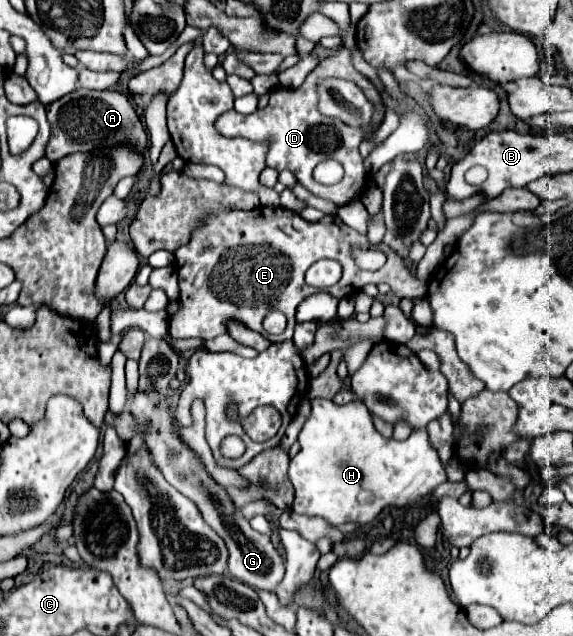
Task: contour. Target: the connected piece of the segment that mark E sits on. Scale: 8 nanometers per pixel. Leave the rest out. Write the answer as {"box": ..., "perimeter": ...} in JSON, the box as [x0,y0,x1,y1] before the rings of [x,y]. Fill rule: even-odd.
{"box":[169,207,427,341],"perimeter":[[[255,207],[251,211],[225,211],[225,213],[219,213],[217,217],[209,219],[201,229],[197,229],[193,233],[193,239],[183,245],[181,249],[175,251],[175,267],[177,267],[177,275],[179,275],[179,311],[169,317],[169,333],[177,339],[191,339],[191,337],[199,337],[199,339],[211,339],[211,337],[217,337],[217,335],[223,335],[225,333],[225,327],[223,323],[227,319],[237,319],[241,323],[245,323],[249,329],[261,333],[263,337],[267,337],[269,341],[285,341],[285,339],[291,339],[293,337],[293,327],[295,327],[295,309],[297,305],[313,295],[317,289],[315,287],[309,287],[305,283],[305,271],[315,263],[319,261],[321,257],[327,257],[327,259],[335,259],[341,263],[343,267],[343,275],[341,279],[337,281],[335,287],[329,287],[327,293],[331,293],[333,297],[337,299],[343,299],[343,297],[349,297],[357,291],[361,291],[367,283],[387,283],[391,287],[391,291],[397,295],[397,297],[425,297],[427,293],[427,281],[419,281],[407,263],[401,263],[401,259],[397,259],[397,255],[393,255],[393,251],[389,251],[389,247],[385,247],[385,243],[379,243],[375,245],[377,249],[385,251],[387,255],[387,263],[377,269],[377,271],[363,271],[355,265],[353,257],[351,257],[351,245],[353,241],[357,243],[357,247],[371,247],[369,239],[365,233],[359,233],[355,229],[351,229],[349,225],[343,223],[343,219],[339,215],[325,215],[323,219],[311,223],[311,221],[305,221],[303,217],[299,217],[295,211],[291,209],[285,209],[285,207]],[[275,309],[275,311],[281,311],[285,317],[287,317],[287,327],[281,335],[269,335],[265,329],[263,329],[263,319],[265,315]]]}

